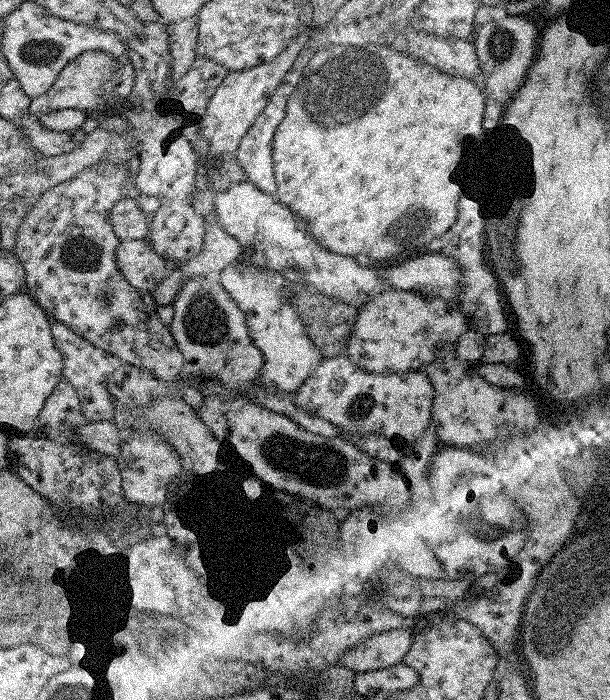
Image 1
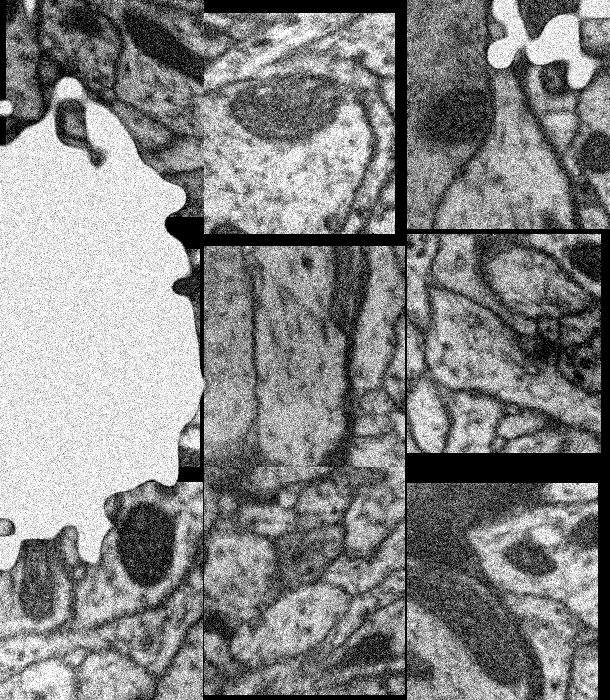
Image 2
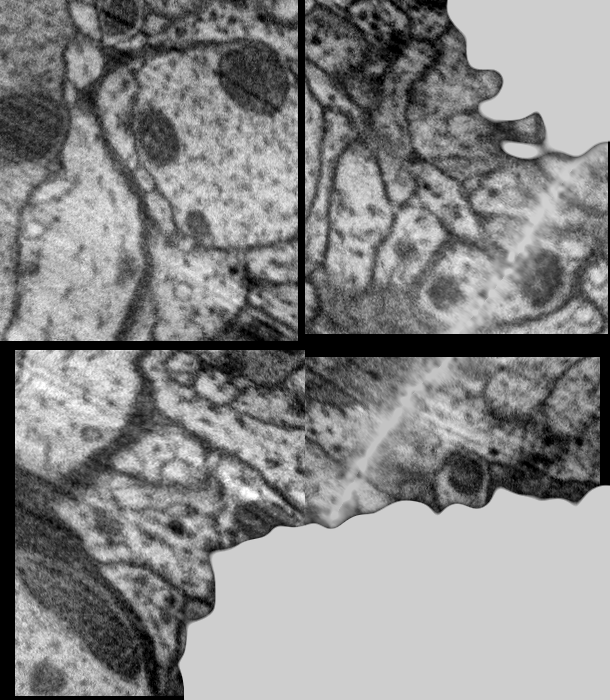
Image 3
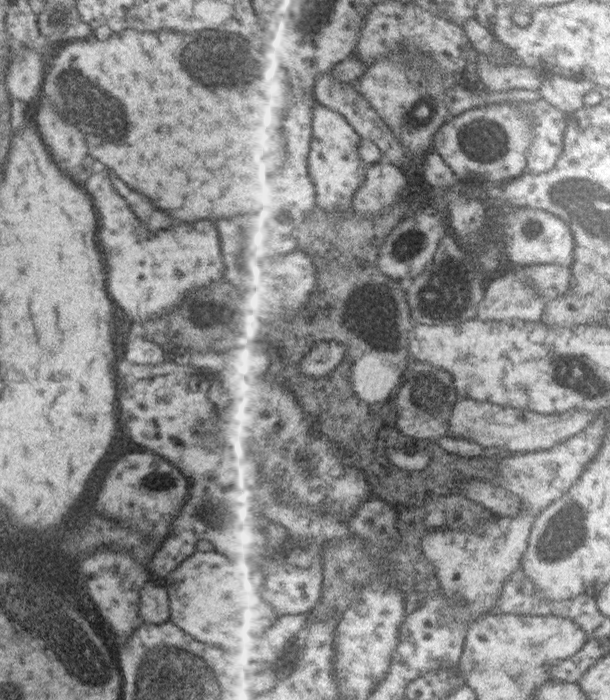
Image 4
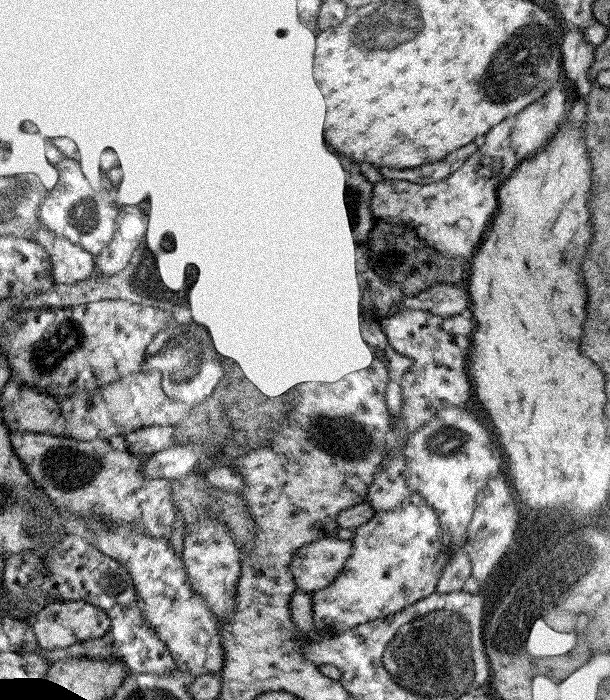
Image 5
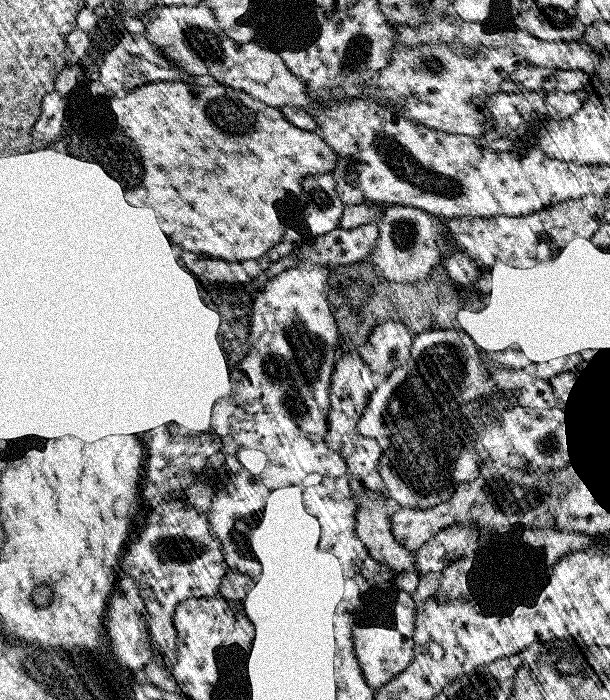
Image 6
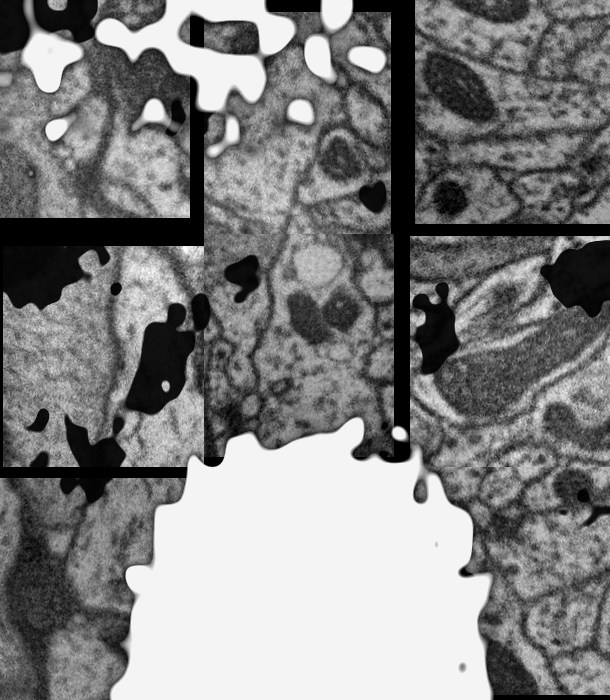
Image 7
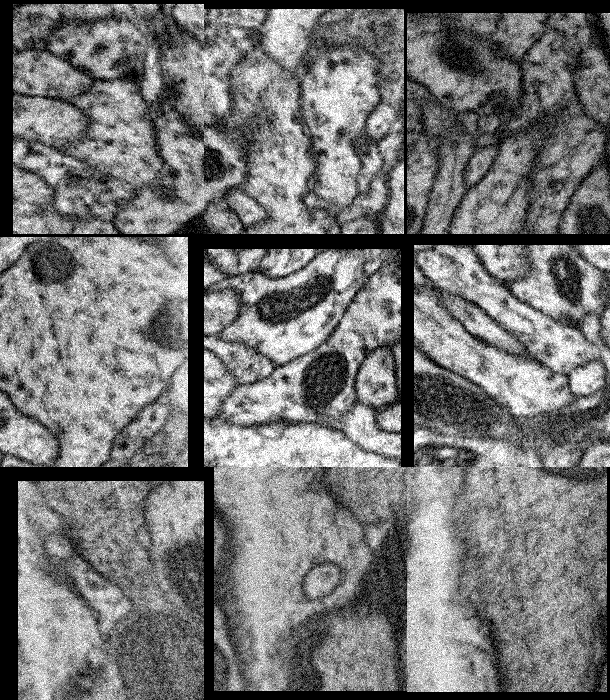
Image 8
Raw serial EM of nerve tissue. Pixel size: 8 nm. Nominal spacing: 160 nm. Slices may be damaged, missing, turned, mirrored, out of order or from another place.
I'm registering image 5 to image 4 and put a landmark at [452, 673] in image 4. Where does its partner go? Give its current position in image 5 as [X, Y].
[146, 658]

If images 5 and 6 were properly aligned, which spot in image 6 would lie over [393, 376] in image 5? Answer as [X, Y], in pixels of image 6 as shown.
[219, 480]

